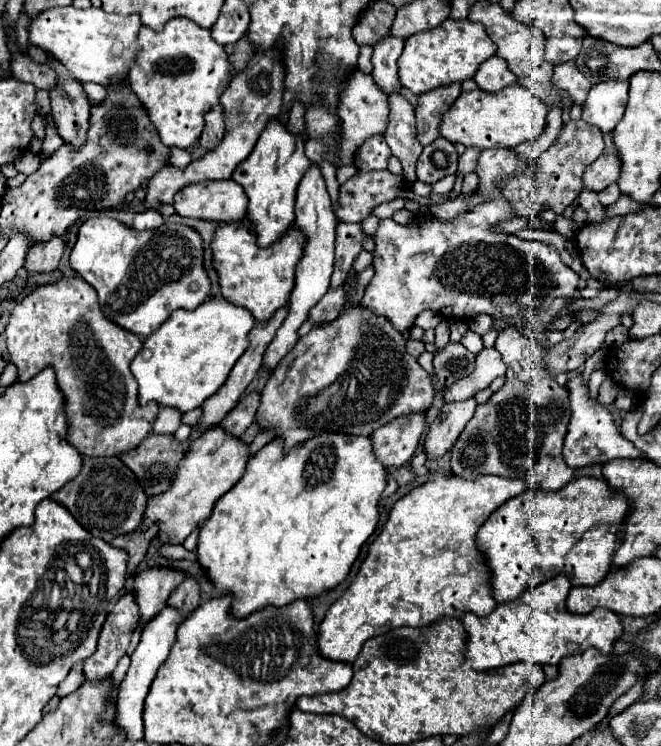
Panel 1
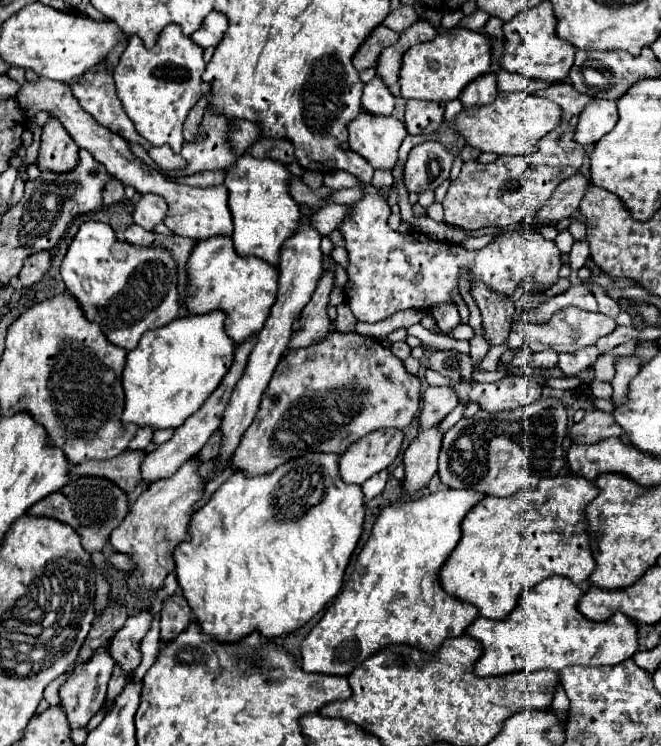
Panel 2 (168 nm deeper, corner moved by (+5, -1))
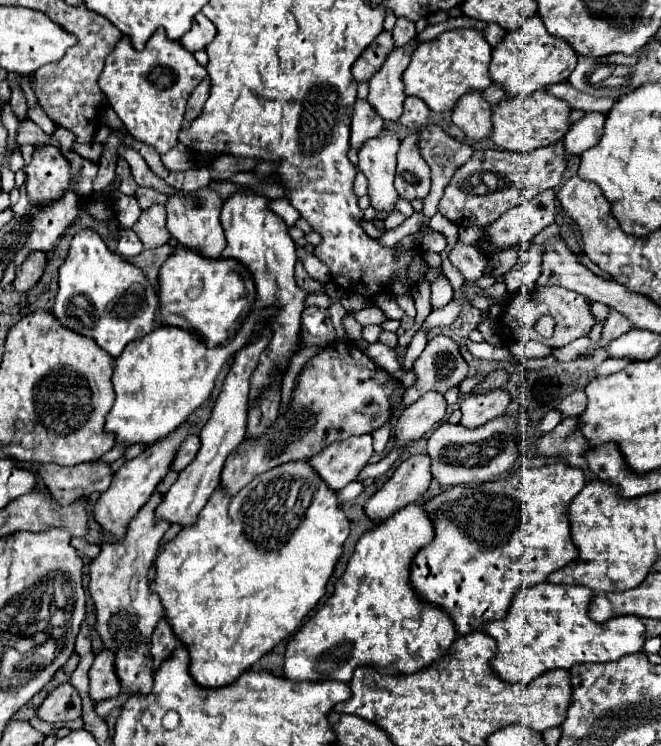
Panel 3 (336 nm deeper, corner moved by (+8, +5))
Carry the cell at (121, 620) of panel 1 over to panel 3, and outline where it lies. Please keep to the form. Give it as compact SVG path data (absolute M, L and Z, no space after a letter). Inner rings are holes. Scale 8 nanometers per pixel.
M64 682L60 686L56 686L46 700L42 702L42 706L36 710L38 716L46 722L72 722L82 718L82 698L80 692L70 684Z

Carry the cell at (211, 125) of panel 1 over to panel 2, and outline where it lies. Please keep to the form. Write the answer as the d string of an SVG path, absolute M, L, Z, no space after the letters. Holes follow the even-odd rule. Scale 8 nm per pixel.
M203 96L203 98L191 108L191 112L189 112L189 116L187 116L185 124L183 124L183 138L185 138L187 142L195 140L195 136L197 136L197 132L199 132L199 124L201 124L201 120L203 120L203 114L205 114L205 108L207 108L207 106L209 106L209 100Z

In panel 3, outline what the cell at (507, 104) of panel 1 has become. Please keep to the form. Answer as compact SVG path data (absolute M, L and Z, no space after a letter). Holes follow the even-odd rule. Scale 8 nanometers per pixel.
M538 90L536 94L530 94L526 98L506 98L492 106L492 130L488 138L502 150L532 152L540 146L548 146L564 138L570 126L568 114L570 106L544 90Z

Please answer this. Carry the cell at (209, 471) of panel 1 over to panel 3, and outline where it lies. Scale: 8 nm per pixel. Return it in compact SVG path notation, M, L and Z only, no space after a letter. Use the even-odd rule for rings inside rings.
M154 492L150 496L150 500L142 506L142 510L128 522L124 538L116 540L116 542L104 542L100 556L94 558L90 564L90 594L96 604L96 612L98 612L96 630L100 632L102 640L104 640L104 648L112 650L116 654L116 670L118 670L118 678L122 682L122 690L128 690L130 694L148 692L148 688L152 688L154 660L150 654L150 636L152 636L152 630L158 624L158 620L164 616L164 606L162 606L158 594L150 590L150 582L148 582L148 570L154 566L160 540L164 538L166 530L170 528L168 520L162 522L156 518L156 508L160 506L162 498L164 498L162 492Z

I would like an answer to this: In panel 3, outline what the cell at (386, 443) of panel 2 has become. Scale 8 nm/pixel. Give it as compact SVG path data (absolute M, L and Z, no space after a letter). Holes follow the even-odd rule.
M372 434L334 442L332 446L326 446L320 454L310 458L312 468L328 482L328 486L332 486L332 490L342 490L346 484L358 478L360 470L372 458L372 442Z

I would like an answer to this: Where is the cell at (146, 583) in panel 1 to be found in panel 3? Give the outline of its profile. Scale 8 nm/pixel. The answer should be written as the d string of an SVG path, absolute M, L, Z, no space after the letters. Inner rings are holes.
M100 650L90 668L90 698L94 702L112 698L120 692L120 678L116 674L116 656L110 650Z

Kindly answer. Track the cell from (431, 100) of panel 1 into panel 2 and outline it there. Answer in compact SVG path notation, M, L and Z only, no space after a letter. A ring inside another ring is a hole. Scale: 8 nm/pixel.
M407 100L405 126L409 134L431 134L443 122L443 104L427 100Z

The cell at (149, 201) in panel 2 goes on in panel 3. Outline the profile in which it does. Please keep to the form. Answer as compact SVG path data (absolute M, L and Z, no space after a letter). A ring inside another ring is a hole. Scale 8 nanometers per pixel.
M154 204L146 210L142 210L138 222L132 226L132 230L142 240L144 248L158 248L170 240L170 234L166 230L166 210L160 204Z

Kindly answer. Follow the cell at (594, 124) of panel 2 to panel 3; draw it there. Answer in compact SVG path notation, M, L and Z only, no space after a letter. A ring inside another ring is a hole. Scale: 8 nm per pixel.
M588 112L578 122L574 122L564 136L564 146L568 154L580 154L588 148L592 148L602 134L606 116L602 112Z

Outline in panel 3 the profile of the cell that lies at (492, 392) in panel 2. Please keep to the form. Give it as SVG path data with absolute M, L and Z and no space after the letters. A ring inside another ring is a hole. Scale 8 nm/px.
M502 388L488 394L468 394L460 402L462 410L460 424L464 424L466 428L482 426L484 422L504 414L510 404L512 404L512 394Z

